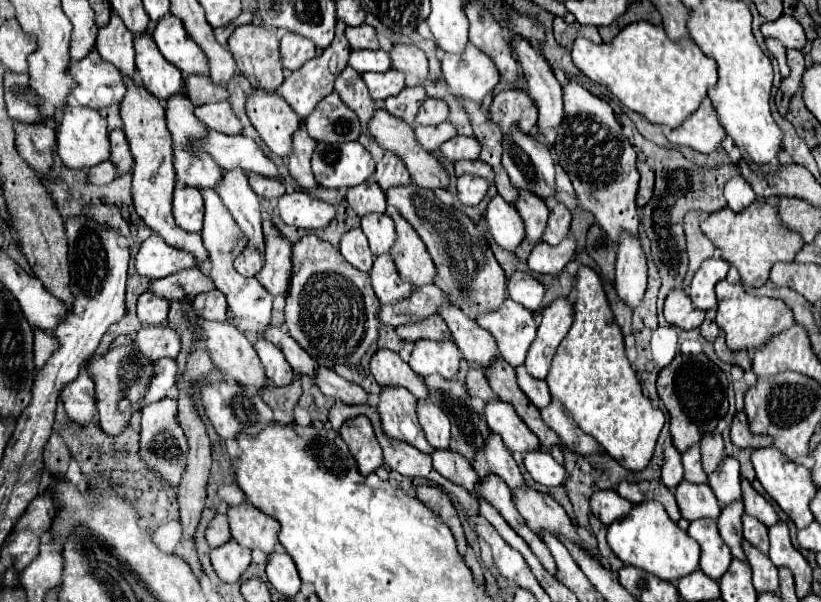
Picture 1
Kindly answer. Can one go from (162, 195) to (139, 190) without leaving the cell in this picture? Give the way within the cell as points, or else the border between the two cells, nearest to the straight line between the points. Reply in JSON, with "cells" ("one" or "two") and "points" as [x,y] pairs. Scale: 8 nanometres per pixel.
{"cells":"one","points":[[150,190]]}

